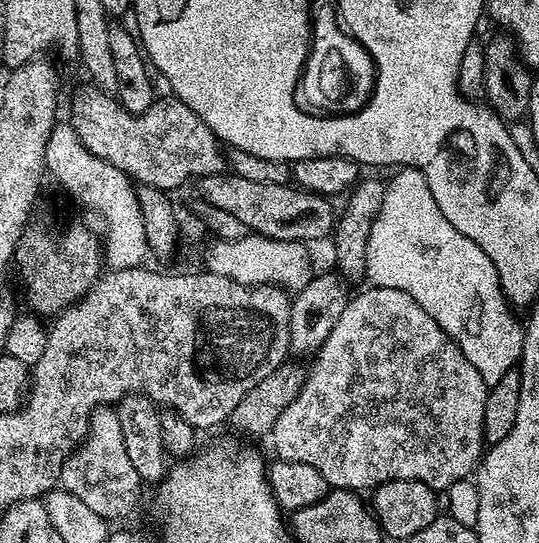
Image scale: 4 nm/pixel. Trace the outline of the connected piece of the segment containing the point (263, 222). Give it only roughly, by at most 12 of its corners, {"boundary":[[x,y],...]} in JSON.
{"boundary":[[205,176],[198,197],[248,232],[312,244],[337,210],[294,184]]}

